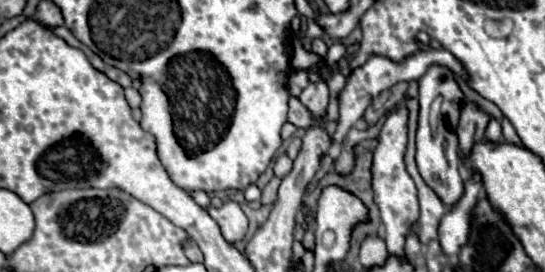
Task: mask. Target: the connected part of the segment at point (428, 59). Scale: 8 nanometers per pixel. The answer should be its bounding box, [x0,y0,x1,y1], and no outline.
[331,50,465,144]

